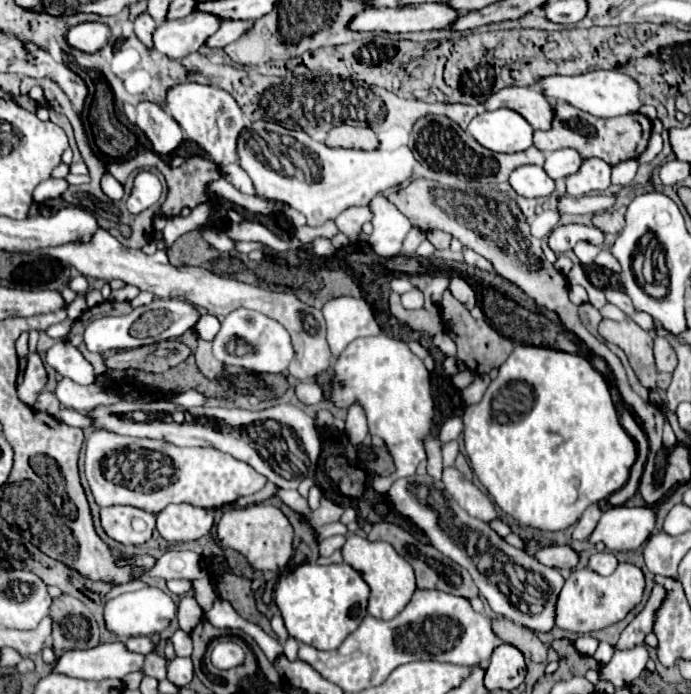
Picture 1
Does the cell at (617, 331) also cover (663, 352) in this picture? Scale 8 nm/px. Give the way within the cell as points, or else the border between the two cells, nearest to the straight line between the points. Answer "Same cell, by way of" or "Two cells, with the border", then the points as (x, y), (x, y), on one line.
Two cells, with the border (655, 336), (653, 341), (653, 355), (655, 358), (656, 368), (661, 373), (671, 373)

